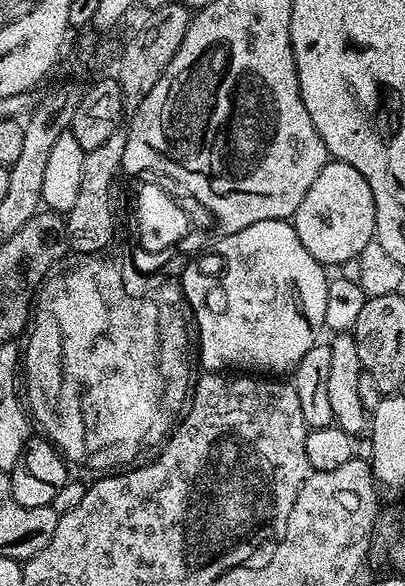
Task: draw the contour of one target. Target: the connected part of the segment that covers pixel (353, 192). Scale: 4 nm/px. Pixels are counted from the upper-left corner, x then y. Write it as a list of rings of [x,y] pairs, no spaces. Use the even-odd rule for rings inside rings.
[[[330,159],[323,166],[319,178],[311,182],[311,190],[303,194],[299,210],[292,216],[291,223],[299,234],[299,242],[320,264],[340,266],[348,260],[356,260],[368,244],[375,240],[377,223],[375,222],[375,202],[367,178],[347,166],[342,160]]]

